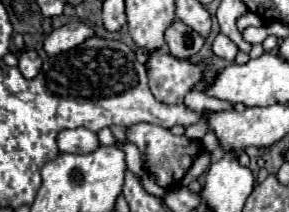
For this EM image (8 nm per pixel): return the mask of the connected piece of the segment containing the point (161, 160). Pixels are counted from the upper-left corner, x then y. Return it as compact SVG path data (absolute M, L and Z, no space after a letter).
M137 123L127 127L125 131L127 141L135 143L137 149L141 151L141 159L145 161L145 169L155 177L157 185L169 189L179 187L183 175L189 171L189 167L193 165L195 157L201 153L203 145L201 139L189 139L187 135L173 135L169 129L159 127L159 125L149 125L149 123Z

